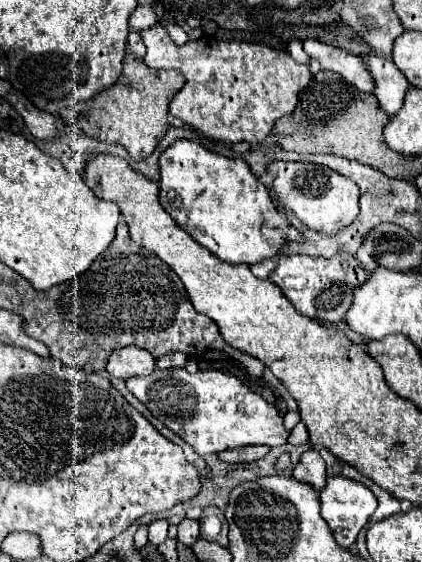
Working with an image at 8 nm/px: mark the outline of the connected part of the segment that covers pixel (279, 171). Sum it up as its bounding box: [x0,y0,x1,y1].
[267,162,359,234]

